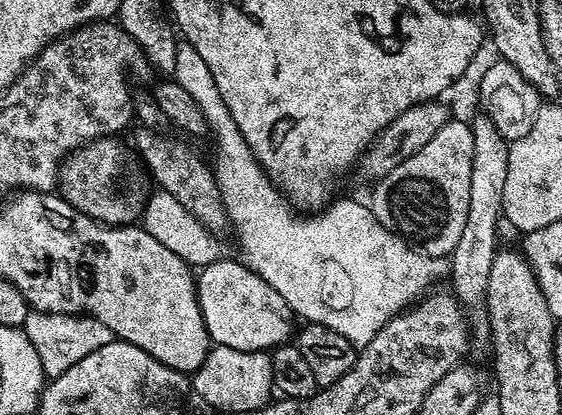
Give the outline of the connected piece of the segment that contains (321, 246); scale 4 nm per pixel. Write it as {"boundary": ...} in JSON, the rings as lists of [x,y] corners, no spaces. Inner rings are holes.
{"boundary":[[[178,44],[171,77],[177,84],[187,87],[187,92],[194,97],[195,103],[199,103],[209,122],[211,138],[213,137],[211,168],[221,187],[221,198],[225,211],[229,214],[229,225],[237,232],[237,245],[242,253],[240,256],[250,269],[254,269],[262,279],[271,283],[271,287],[275,287],[275,291],[279,291],[283,299],[287,299],[287,307],[291,307],[298,318],[306,317],[306,322],[331,327],[331,331],[339,331],[339,335],[343,335],[343,339],[347,339],[354,347],[363,347],[371,343],[371,339],[375,339],[377,332],[392,317],[408,309],[422,295],[428,294],[440,277],[450,276],[451,265],[446,258],[427,255],[406,238],[383,227],[383,223],[379,223],[366,202],[364,205],[361,201],[334,200],[324,211],[317,211],[312,215],[298,212],[266,175],[262,162],[251,151],[247,139],[243,139],[239,123],[235,123],[231,111],[227,111],[227,103],[223,103],[223,95],[219,95],[211,67],[203,61],[203,55],[199,55],[194,45]]]}

